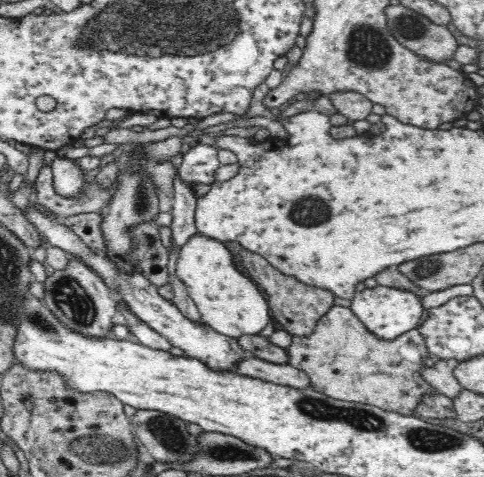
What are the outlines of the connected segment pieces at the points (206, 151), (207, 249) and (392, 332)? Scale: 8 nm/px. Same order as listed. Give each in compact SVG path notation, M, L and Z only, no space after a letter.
M198 144L186 152L185 161L177 169L177 175L193 189L196 184L214 183L214 172L220 166L218 148Z
M196 234L180 247L175 274L187 286L200 318L216 332L236 339L258 335L270 319L268 303L254 282L234 267L230 252L223 241Z
M377 284L375 288L365 288L357 292L351 300L351 309L364 326L378 338L392 340L404 332L416 329L424 307L420 296L408 289L391 288Z

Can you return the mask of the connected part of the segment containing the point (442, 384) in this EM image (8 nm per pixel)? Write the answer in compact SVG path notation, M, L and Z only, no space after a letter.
M456 358L435 359L435 366L422 370L422 378L428 381L441 395L454 400L464 389L453 375L453 370L458 362Z

